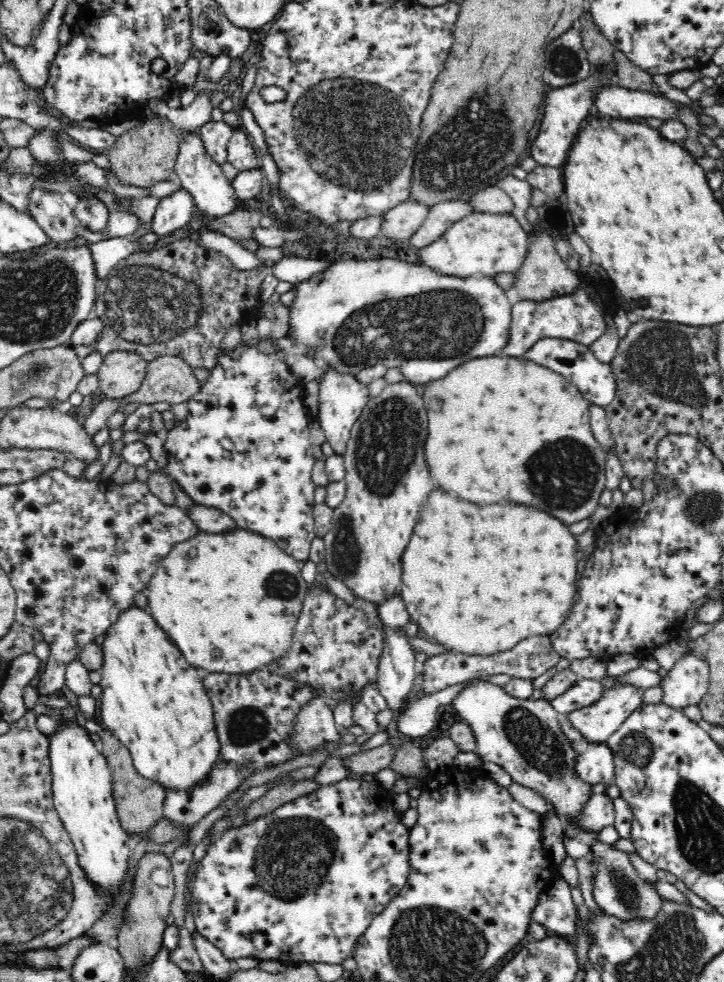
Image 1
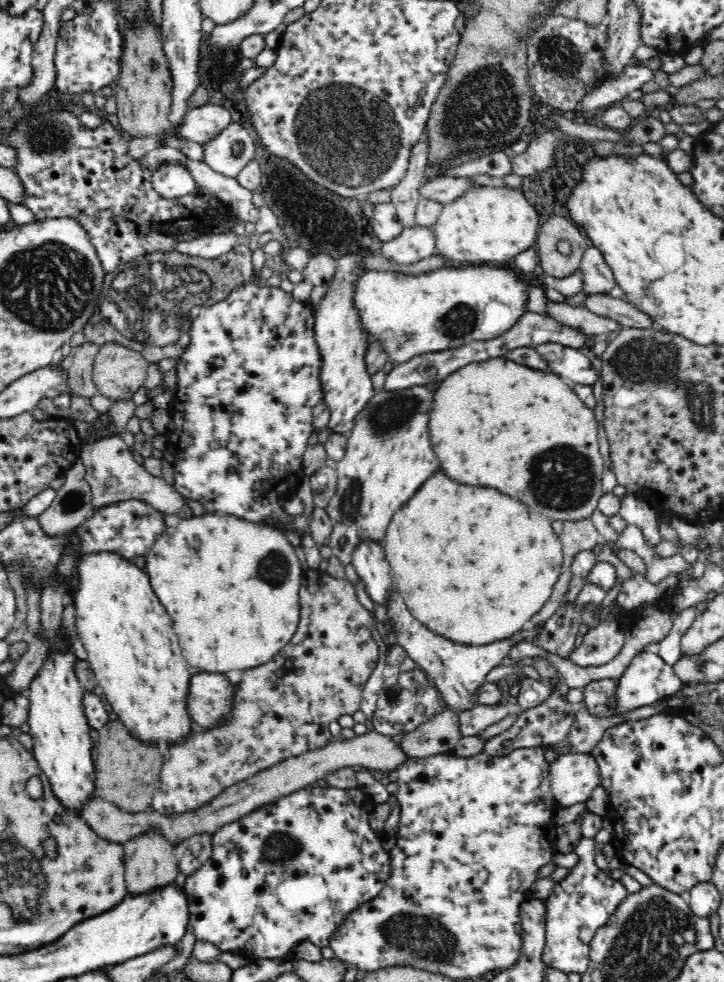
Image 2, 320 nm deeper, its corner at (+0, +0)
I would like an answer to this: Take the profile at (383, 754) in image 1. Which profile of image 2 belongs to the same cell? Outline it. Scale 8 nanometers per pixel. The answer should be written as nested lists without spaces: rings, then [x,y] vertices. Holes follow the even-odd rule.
[[[448,707],[423,722],[416,730],[403,735],[400,748],[413,758],[451,753],[462,738],[459,726],[458,710]]]

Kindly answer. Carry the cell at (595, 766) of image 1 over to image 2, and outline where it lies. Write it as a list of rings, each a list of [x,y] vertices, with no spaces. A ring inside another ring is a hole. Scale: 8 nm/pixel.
[[[564,753],[550,766],[551,794],[559,808],[586,804],[601,784],[596,760],[590,753]]]

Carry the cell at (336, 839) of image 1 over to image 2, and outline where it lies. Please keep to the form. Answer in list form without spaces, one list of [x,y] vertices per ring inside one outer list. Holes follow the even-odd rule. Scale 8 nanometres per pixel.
[[[314,784],[297,792],[292,792],[290,795],[282,796],[270,804],[264,804],[242,819],[221,827],[212,835],[213,851],[210,858],[196,872],[188,874],[185,878],[184,891],[188,895],[190,911],[189,926],[190,929],[192,928],[196,940],[211,942],[223,952],[241,951],[250,960],[282,958],[294,946],[298,946],[302,942],[312,942],[318,947],[328,946],[332,932],[344,922],[344,918],[362,904],[367,904],[376,898],[383,890],[386,880],[390,878],[390,855],[382,849],[380,845],[382,838],[372,831],[368,820],[373,806],[373,800],[368,798],[360,788],[320,788]]]

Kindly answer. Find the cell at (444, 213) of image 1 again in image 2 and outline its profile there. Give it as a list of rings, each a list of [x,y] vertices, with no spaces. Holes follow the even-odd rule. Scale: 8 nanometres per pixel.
[[[416,225],[403,229],[392,240],[382,242],[379,253],[396,264],[414,264],[432,256],[436,250],[435,236],[431,228]]]

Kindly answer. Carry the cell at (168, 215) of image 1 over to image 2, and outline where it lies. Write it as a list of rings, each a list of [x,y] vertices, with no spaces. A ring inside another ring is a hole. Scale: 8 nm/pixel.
[[[177,160],[162,162],[151,176],[153,187],[164,198],[178,198],[190,194],[196,188],[191,170]]]

